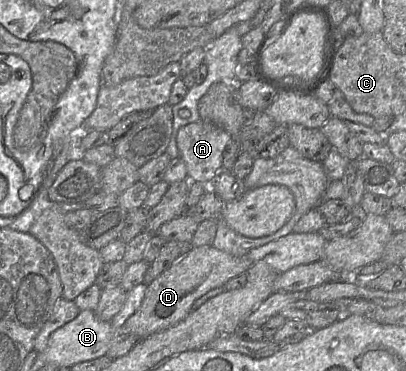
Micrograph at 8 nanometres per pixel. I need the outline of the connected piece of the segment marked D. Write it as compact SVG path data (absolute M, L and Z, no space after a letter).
M213 245L193 247L147 286L140 308L117 333L132 334L141 340L175 326L188 316L197 299L214 288L224 286L230 279L247 273L252 264L247 256L237 257Z

